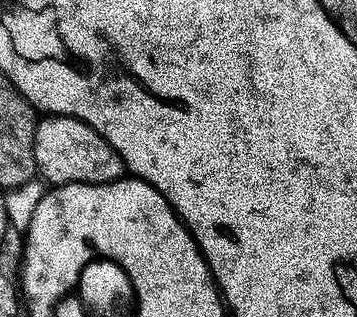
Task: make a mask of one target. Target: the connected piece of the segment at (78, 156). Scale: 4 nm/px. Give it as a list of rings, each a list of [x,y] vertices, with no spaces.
[[[49,115],[38,120],[35,159],[38,174],[53,187],[110,185],[112,181],[122,180],[127,173],[125,160],[115,151],[115,147],[111,147],[111,143],[107,143],[107,139],[99,135],[99,131],[74,117]]]

